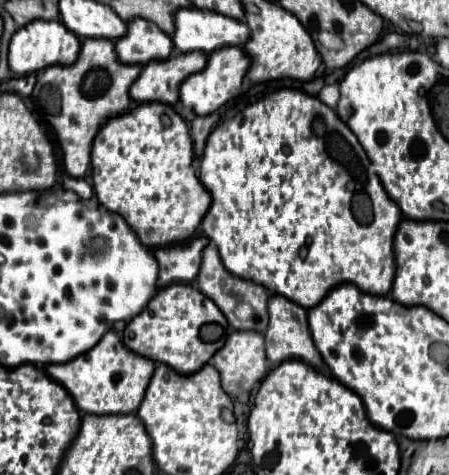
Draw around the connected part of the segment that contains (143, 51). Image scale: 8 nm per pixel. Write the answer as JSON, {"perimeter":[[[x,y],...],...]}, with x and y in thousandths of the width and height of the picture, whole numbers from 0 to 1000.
{"perimeter":[[[298,38],[281,51],[281,72],[258,84],[258,114],[267,131],[321,139],[325,131],[361,126],[383,114],[379,76],[343,46]]]}

